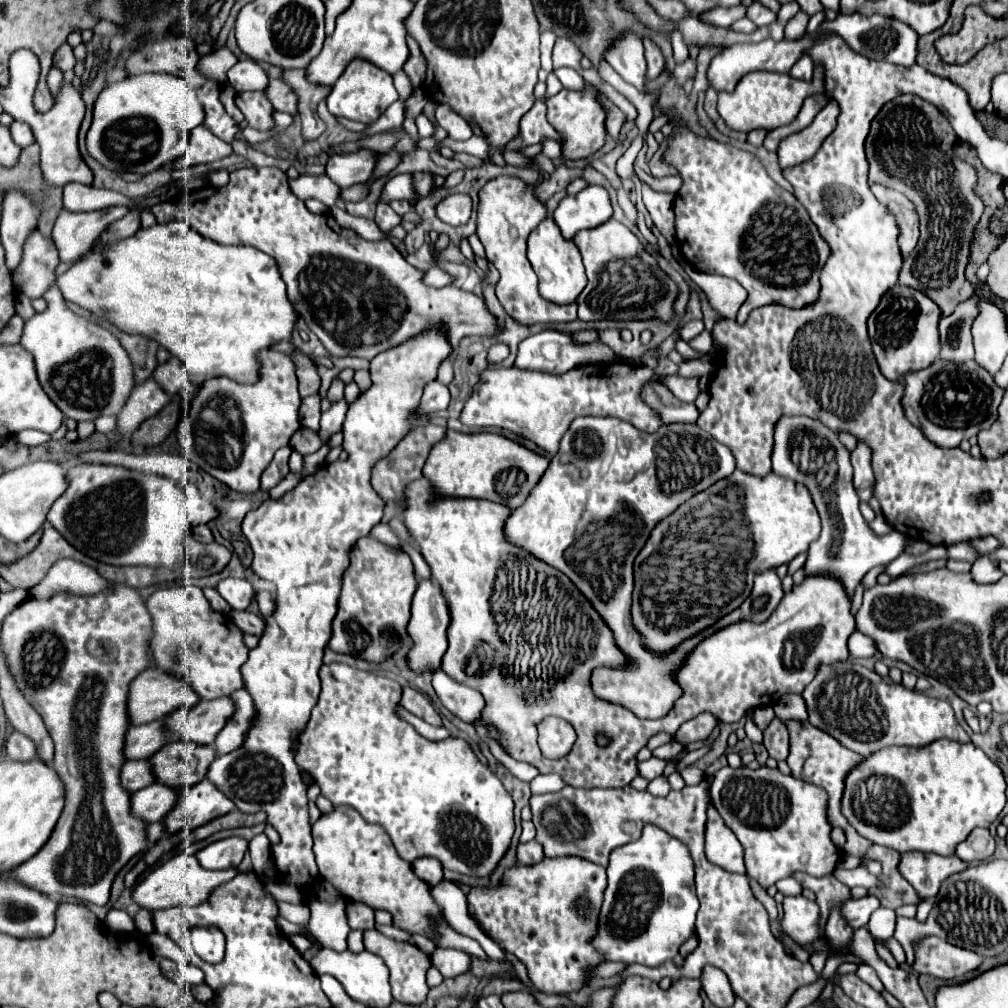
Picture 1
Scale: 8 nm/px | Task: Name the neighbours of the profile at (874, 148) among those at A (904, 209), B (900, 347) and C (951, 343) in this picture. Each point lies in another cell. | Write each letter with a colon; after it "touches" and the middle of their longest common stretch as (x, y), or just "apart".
A: touches (913, 207)
B: touches (924, 294)
C: touches (956, 306)

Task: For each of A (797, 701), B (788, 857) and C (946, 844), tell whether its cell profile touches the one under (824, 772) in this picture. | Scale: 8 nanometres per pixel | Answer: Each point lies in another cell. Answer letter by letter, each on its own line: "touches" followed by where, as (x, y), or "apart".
A: touches (795, 720)
B: touches (819, 787)
C: touches (843, 812)

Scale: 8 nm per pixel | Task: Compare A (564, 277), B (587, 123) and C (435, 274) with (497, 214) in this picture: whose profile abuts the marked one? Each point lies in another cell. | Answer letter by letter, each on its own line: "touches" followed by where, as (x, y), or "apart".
A: touches (535, 271)
B: apart
C: apart

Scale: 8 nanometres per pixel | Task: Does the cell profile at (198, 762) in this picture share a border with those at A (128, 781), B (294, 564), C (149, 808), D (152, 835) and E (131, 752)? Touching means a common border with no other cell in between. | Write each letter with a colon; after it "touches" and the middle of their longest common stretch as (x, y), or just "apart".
A: touches (151, 770)
B: touches (209, 765)
C: touches (166, 785)
D: apart
E: touches (157, 750)

